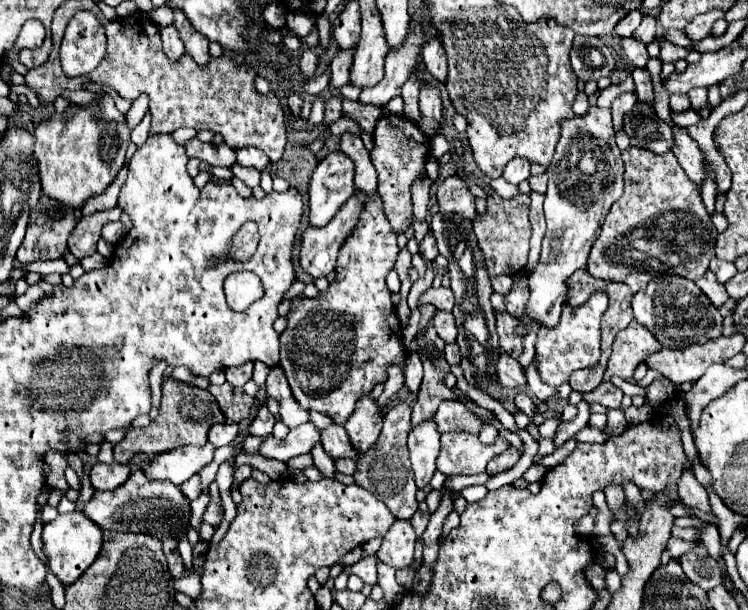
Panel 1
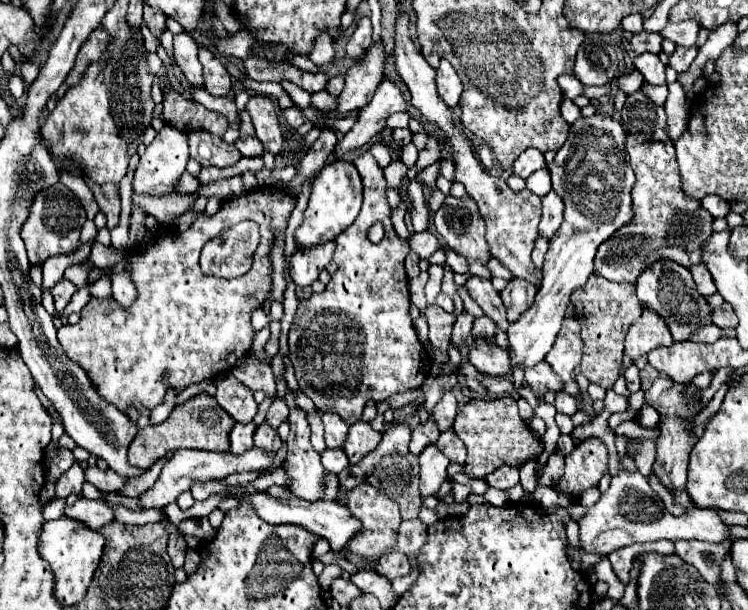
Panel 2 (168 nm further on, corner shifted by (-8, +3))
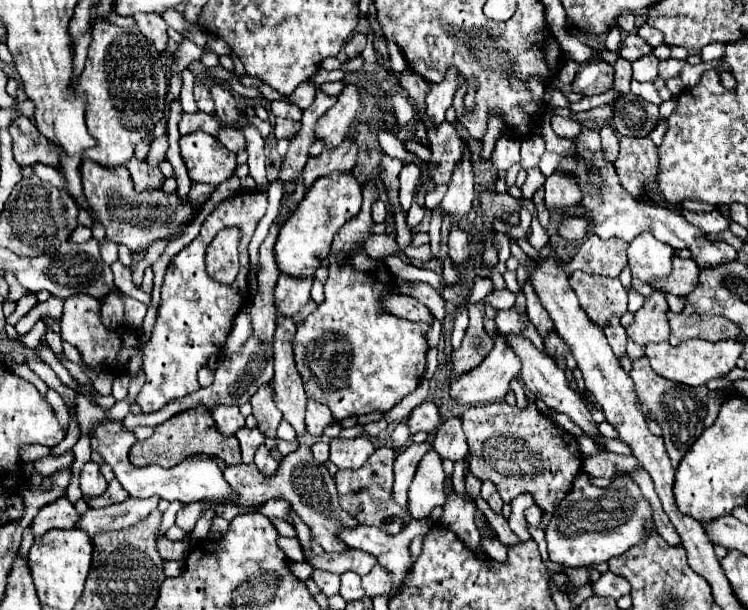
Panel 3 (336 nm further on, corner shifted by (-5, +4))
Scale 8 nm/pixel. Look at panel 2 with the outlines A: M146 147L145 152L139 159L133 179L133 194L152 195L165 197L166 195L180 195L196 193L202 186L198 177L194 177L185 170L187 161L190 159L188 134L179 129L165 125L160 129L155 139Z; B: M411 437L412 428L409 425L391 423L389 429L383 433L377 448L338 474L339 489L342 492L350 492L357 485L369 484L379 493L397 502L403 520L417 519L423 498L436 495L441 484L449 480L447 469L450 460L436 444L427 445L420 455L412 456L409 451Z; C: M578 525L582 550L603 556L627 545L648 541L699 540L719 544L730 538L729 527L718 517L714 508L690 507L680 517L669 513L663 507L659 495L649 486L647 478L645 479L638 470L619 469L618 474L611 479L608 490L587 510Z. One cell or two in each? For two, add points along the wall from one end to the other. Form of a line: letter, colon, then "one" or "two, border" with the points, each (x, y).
A: two, border (185, 170), (174, 186), (180, 193)
B: two, border (418, 456), (418, 490), (422, 498)
C: one

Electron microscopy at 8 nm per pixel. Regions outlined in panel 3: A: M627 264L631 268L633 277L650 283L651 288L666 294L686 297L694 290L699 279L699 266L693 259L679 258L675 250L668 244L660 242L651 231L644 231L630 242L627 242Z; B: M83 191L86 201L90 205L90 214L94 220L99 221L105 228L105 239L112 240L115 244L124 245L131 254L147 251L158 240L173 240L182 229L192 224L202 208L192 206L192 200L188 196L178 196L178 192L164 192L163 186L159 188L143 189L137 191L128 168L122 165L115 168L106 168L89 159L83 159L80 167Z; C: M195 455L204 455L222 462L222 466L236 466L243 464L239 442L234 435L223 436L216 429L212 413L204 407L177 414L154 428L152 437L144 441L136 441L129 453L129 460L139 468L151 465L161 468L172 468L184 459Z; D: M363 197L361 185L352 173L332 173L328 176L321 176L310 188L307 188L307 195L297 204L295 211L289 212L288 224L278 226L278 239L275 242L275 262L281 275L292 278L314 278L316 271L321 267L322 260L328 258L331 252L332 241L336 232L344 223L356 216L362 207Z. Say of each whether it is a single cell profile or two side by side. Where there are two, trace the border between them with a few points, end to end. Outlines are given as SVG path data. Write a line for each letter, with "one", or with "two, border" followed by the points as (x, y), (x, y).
A: two, border (674, 253), (671, 258), (671, 269), (667, 275), (662, 278), (655, 278), (649, 282)
B: one
C: one
D: one

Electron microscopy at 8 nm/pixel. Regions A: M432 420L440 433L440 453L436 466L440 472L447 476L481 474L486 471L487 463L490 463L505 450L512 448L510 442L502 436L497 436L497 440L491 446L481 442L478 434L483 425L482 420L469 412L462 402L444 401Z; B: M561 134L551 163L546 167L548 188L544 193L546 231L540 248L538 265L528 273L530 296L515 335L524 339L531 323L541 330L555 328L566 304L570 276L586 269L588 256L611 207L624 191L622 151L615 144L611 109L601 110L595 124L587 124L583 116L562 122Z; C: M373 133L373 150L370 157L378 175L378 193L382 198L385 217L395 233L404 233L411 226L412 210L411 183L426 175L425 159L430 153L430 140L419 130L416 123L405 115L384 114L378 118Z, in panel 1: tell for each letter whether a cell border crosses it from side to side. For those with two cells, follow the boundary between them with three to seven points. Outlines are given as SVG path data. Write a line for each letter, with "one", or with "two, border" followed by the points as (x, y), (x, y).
A: two, border (440, 433), (461, 427), (477, 435)
B: one
C: one

